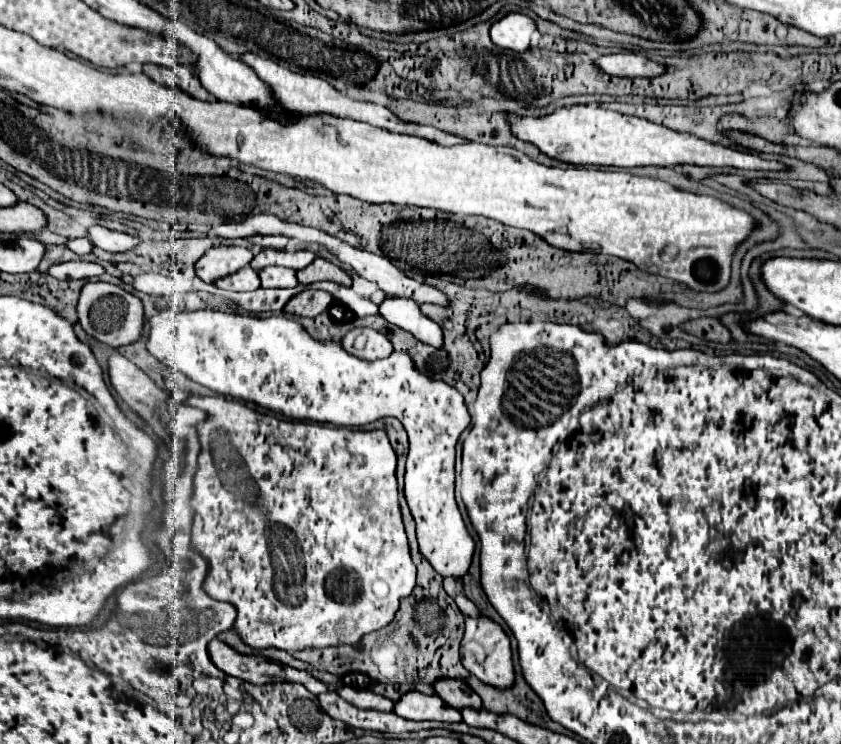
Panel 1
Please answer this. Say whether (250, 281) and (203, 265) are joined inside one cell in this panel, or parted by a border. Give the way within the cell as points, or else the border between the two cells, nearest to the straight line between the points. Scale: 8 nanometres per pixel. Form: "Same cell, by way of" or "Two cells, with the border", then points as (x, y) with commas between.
Two cells, with the border (214, 284), (216, 280), (226, 278), (227, 275), (235, 274), (238, 270), (250, 265)

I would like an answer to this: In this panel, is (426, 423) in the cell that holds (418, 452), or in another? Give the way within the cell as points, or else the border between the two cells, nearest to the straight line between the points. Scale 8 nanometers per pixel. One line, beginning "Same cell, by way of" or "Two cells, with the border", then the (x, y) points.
Same cell, by way of (424, 438)

